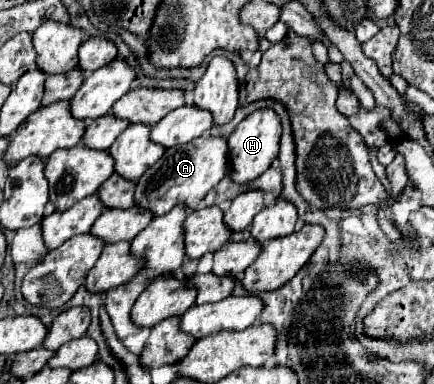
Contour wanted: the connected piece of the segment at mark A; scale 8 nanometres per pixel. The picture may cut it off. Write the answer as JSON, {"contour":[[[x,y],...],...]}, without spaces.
{"contour":[[[196,138],[188,144],[168,148],[162,158],[142,174],[136,182],[134,202],[142,210],[150,210],[154,216],[168,214],[174,206],[182,204],[188,210],[196,210],[198,202],[228,174],[228,142],[226,138]]]}

